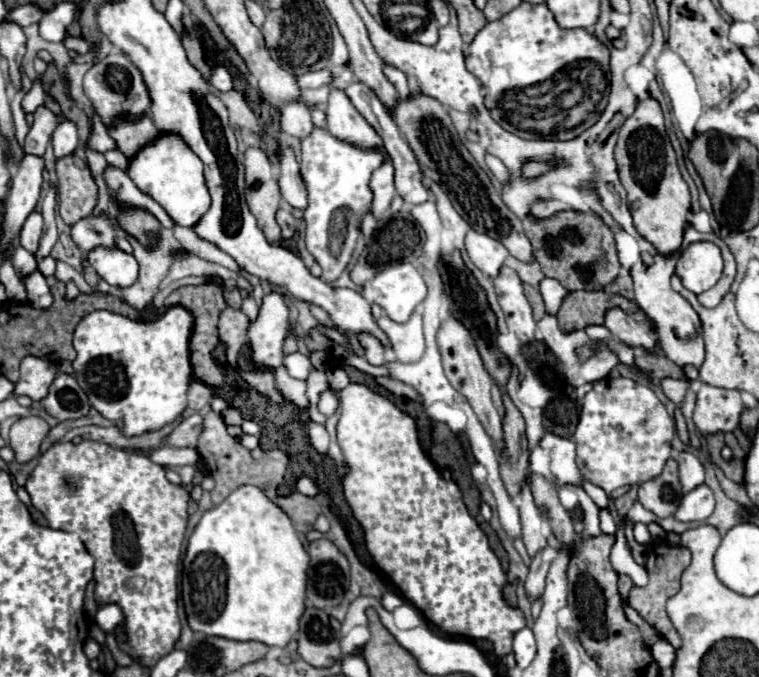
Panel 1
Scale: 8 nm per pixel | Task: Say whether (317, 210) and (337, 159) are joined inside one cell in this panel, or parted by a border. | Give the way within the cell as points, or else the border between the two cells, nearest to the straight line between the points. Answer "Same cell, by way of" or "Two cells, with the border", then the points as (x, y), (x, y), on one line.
Same cell, by way of (342, 197)

